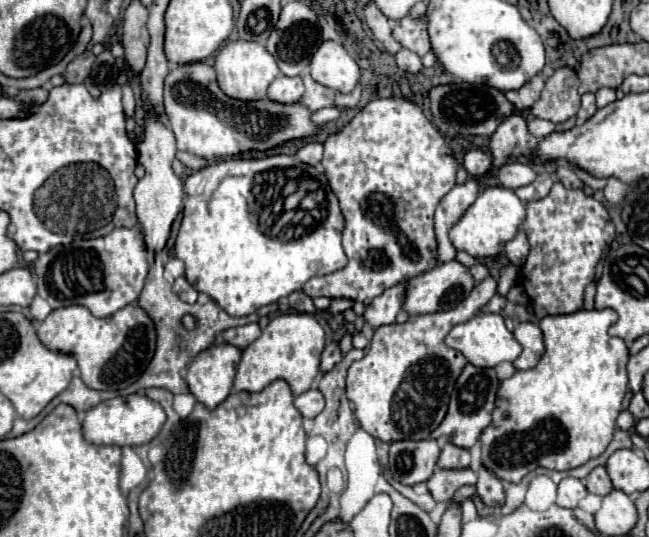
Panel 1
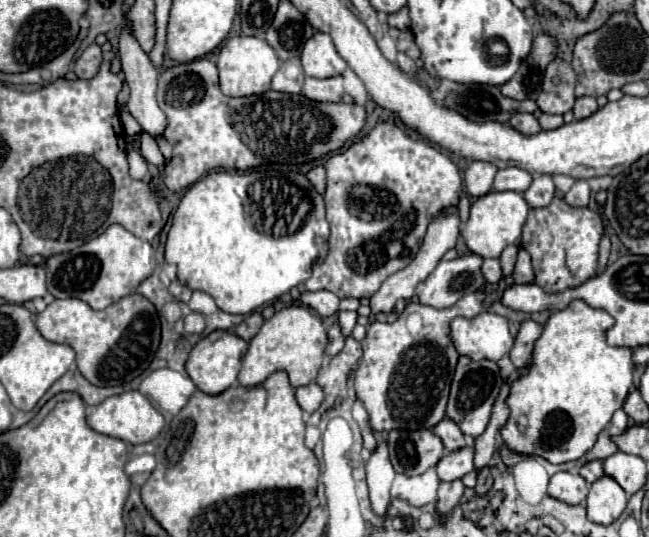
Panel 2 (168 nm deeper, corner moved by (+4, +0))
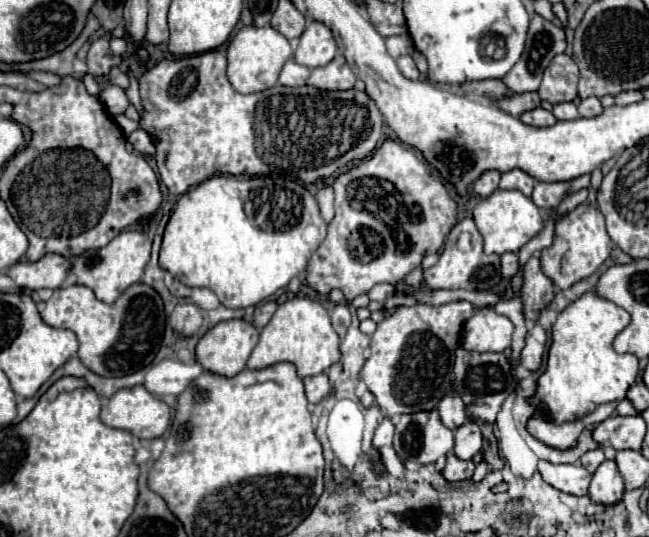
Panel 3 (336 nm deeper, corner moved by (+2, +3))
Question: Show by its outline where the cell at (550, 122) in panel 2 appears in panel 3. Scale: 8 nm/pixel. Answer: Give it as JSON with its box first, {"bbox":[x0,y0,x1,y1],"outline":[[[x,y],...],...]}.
{"bbox":[553,103,579,119],"outline":[[[557,103],[553,107],[553,113],[557,119],[577,119],[579,117],[575,103]]]}

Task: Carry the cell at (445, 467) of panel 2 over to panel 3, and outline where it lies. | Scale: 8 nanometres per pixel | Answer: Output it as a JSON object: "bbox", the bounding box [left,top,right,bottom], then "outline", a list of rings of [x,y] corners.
{"bbox":[453,419,481,459],"outline":[[[469,419],[461,427],[455,429],[455,449],[453,453],[459,459],[473,459],[473,455],[481,451],[481,429],[479,423]]]}

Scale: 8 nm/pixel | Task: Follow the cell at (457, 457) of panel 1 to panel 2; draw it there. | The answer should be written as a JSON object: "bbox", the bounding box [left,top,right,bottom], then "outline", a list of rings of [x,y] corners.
{"bbox":[433,420,467,452],"outline":[[[441,420],[441,424],[437,424],[437,428],[433,428],[433,432],[443,440],[443,446],[447,452],[455,452],[467,446],[465,436],[461,434],[461,430],[457,428],[457,424],[453,424],[451,420]]]}

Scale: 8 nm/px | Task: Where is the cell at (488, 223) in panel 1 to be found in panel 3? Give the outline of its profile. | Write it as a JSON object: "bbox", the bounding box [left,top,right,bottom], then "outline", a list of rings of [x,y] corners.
{"bbox":[473,189,545,255],"outline":[[[497,189],[493,195],[483,199],[475,207],[473,219],[477,223],[479,233],[485,239],[485,253],[497,253],[497,255],[503,255],[507,251],[519,251],[529,239],[533,239],[545,227],[541,209],[529,197],[525,197],[519,191],[503,191],[503,189]]]}

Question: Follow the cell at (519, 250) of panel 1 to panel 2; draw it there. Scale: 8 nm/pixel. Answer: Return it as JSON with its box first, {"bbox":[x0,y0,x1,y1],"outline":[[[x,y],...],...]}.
{"bbox":[513,248,533,284],"outline":[[[519,248],[517,252],[517,262],[515,262],[515,270],[513,270],[513,280],[517,284],[529,284],[533,282],[533,268],[531,268],[531,256],[527,250]]]}

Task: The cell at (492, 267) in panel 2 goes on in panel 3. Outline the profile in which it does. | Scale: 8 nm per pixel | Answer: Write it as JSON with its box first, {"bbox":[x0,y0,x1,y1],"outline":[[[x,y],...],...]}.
{"bbox":[501,253,519,279],"outline":[[[503,253],[501,255],[501,269],[503,269],[503,277],[511,279],[519,271],[519,257],[517,257],[517,253]]]}

